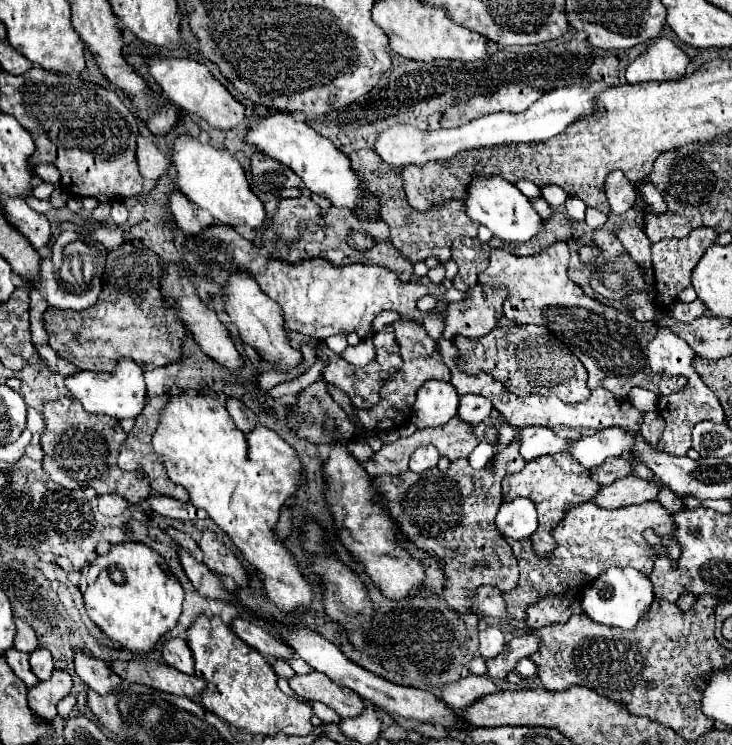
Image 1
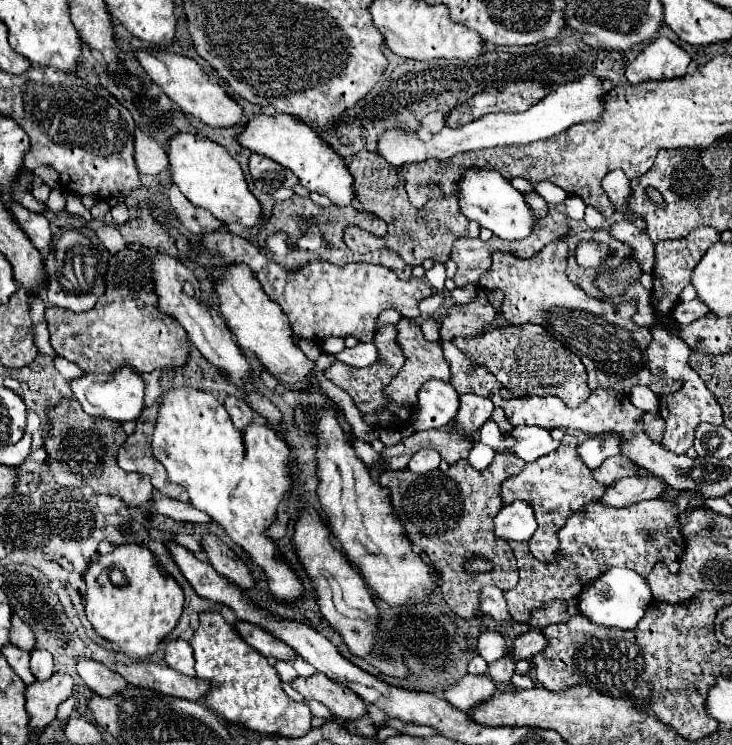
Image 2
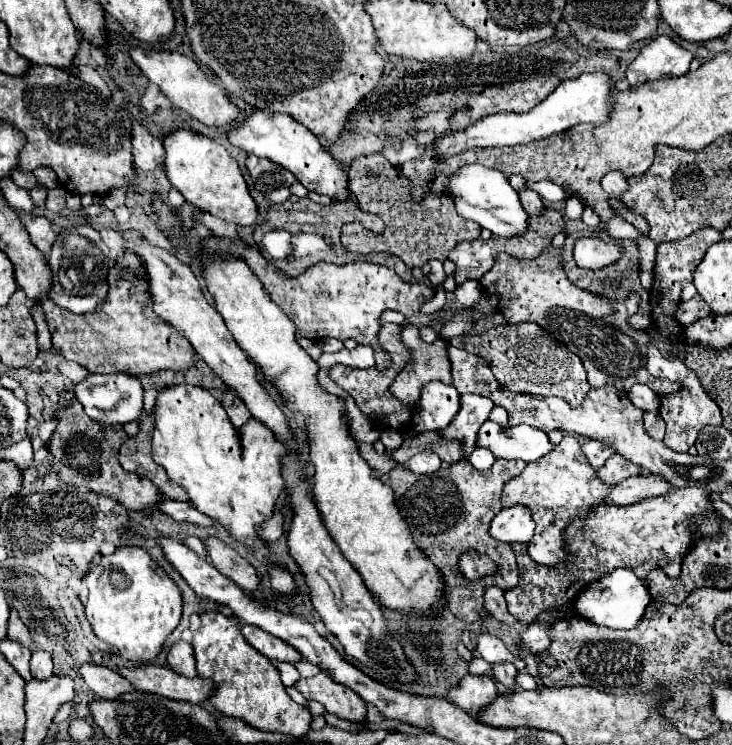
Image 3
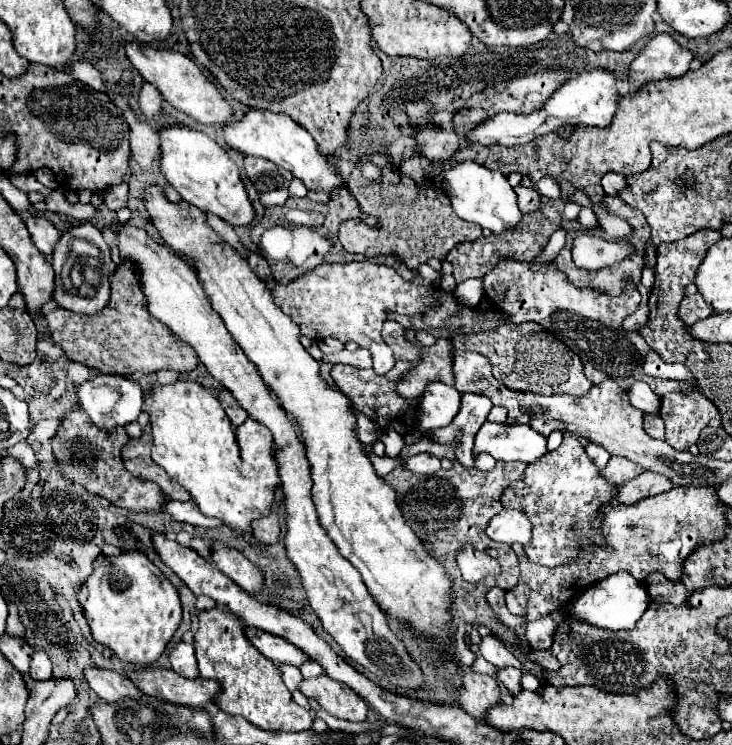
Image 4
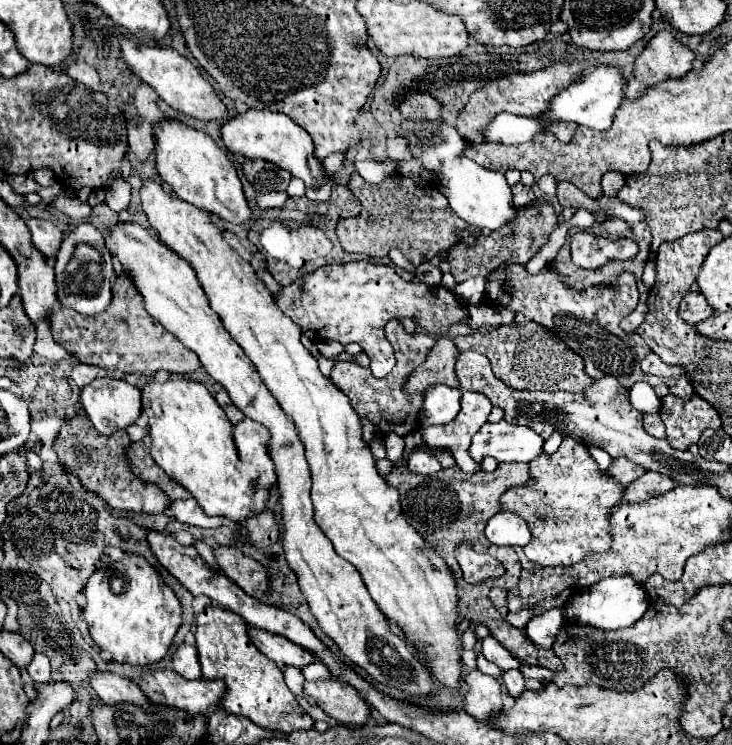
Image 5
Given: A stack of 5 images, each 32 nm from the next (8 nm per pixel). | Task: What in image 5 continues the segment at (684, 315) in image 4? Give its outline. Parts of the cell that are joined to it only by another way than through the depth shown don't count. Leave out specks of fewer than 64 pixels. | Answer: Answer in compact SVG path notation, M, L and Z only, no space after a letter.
M690 292L690 294L686 294L686 296L682 298L678 314L680 314L680 318L682 318L684 322L688 322L688 324L698 324L698 322L710 318L710 316L714 314L714 310L712 310L712 306L706 302L706 298L704 298L702 294Z

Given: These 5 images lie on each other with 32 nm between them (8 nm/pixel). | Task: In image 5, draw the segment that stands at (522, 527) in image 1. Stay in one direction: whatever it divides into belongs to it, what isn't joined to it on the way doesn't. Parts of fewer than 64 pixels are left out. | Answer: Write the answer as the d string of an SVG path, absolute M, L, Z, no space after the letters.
M512 512L494 514L488 520L484 534L494 546L526 546L530 542L528 524Z

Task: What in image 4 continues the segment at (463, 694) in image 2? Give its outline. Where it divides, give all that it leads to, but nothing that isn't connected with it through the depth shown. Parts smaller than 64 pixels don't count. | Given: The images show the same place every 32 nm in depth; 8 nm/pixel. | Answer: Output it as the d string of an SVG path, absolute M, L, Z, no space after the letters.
M467 668L464 678L464 688L456 694L460 706L474 716L476 720L482 720L484 714L494 708L500 700L500 686L498 680L486 674L478 674Z

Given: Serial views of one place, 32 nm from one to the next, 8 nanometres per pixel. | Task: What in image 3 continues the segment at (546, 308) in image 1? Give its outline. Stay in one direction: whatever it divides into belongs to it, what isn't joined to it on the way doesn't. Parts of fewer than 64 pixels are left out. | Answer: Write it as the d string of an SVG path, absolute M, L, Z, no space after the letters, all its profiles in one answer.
M546 248L536 260L516 260L512 256L496 256L496 264L490 272L480 280L482 288L490 296L498 296L504 302L502 316L510 324L536 322L546 328L554 338L562 340L568 350L580 356L588 382L592 388L606 384L612 380L616 388L628 392L632 384L644 382L664 396L670 392L678 392L682 384L669 380L658 380L644 370L648 336L642 330L634 330L628 326L628 318L638 310L640 296L630 294L620 300L610 300L606 296L592 294L574 286L560 266L562 250Z

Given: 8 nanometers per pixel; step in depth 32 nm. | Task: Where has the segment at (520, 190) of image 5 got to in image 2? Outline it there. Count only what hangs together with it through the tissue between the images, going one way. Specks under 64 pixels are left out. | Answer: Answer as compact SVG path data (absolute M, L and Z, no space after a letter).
M536 192L524 195L528 206L533 210L536 217L541 218L548 214L549 209L544 199Z

